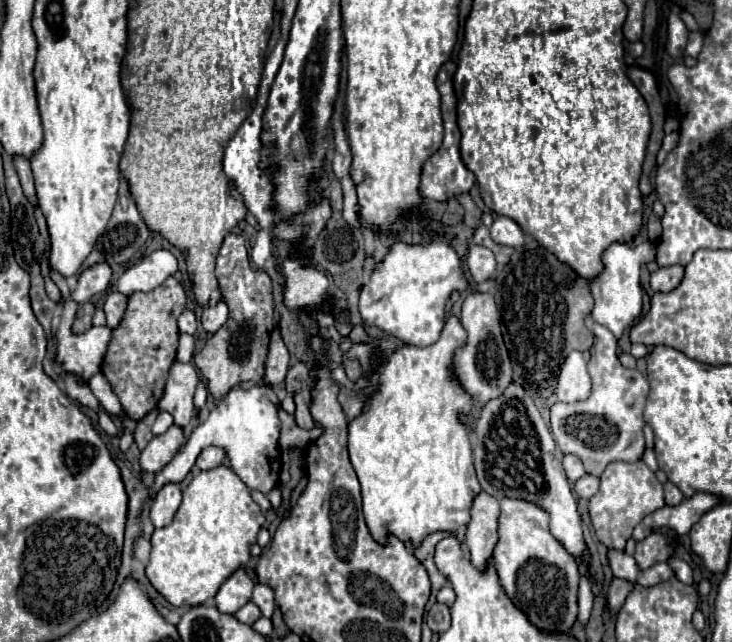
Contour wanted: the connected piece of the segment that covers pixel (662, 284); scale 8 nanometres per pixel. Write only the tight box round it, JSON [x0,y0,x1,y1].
[651,265,683,293]

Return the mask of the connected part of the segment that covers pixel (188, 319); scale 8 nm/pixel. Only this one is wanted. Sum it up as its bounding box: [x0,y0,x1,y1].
[179,311,197,335]

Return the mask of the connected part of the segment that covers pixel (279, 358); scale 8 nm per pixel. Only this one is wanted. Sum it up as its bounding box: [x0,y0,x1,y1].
[265,326,289,385]

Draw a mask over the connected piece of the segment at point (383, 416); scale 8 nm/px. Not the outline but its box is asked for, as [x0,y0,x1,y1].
[349,317,483,549]

